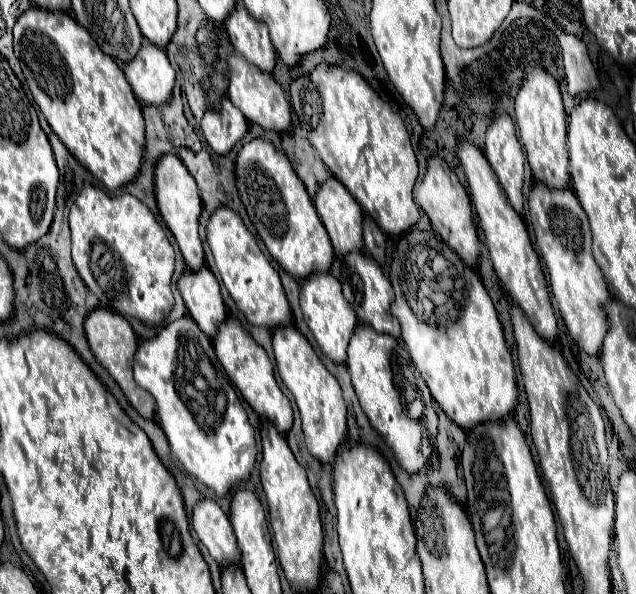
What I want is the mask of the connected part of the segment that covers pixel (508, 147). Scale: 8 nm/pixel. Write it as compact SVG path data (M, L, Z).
M502 113L486 131L484 145L486 159L500 179L512 207L522 213L522 181L524 181L524 153L516 137L514 121Z

